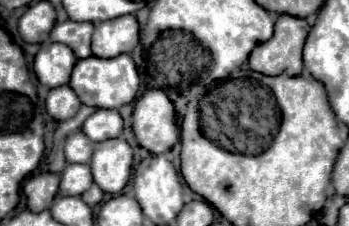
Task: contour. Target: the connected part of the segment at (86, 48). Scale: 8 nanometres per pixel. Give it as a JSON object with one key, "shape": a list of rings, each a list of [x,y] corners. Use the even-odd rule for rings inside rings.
{"shape":[[[66,20],[66,22],[56,24],[50,36],[54,42],[62,42],[62,44],[70,46],[78,58],[88,58],[88,56],[92,56],[92,52],[90,52],[92,32],[94,32],[92,22]]]}

